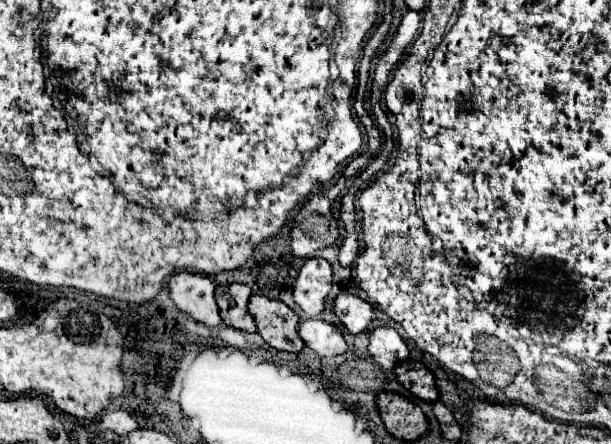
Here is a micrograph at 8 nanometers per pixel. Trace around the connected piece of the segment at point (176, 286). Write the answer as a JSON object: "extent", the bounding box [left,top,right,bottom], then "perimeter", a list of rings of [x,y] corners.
{"extent":[168,272,222,328],"perimeter":[[[178,272],[170,278],[168,290],[170,300],[194,320],[214,328],[222,322],[218,314],[218,306],[214,302],[214,288],[216,284],[204,274],[192,272]]]}

